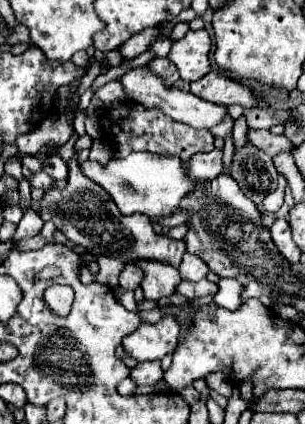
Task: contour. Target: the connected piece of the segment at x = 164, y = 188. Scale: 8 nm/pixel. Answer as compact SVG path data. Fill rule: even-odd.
M211 150L205 154L195 154L189 158L185 164L179 156L163 156L163 154L153 154L153 152L133 152L127 158L111 158L107 166L101 166L95 160L85 160L79 168L81 172L97 182L119 206L121 214L145 214L149 216L151 224L157 234L162 235L162 227L159 225L159 218L171 216L179 210L179 202L203 186L205 182L211 182L223 172L221 166L221 150ZM139 190L145 190L145 196L137 196Z

